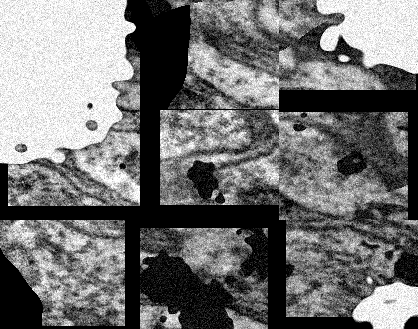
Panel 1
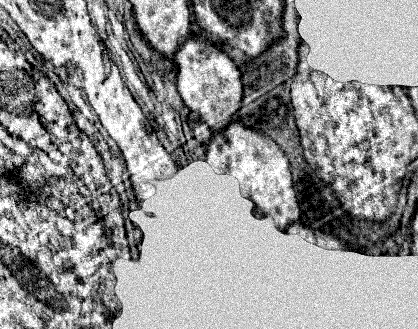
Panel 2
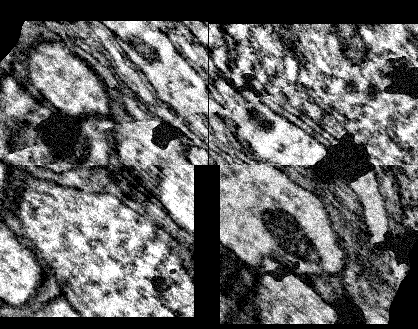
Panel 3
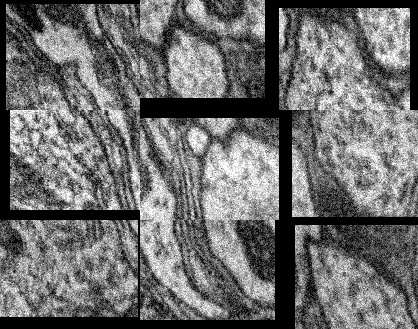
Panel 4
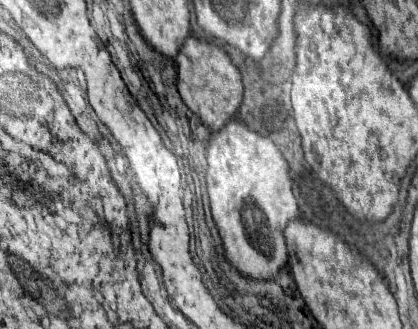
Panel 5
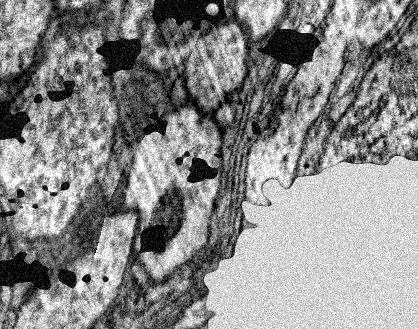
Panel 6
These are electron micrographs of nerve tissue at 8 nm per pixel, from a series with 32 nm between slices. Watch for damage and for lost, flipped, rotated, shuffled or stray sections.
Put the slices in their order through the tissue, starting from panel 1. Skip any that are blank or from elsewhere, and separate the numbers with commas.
1, 5, 2, 6, 3, 4

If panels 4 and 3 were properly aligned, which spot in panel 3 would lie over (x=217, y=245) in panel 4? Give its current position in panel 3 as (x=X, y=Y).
(x=314, y=203)

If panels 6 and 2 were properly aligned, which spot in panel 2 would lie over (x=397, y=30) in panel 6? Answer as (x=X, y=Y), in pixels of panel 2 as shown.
(x=27, y=48)

